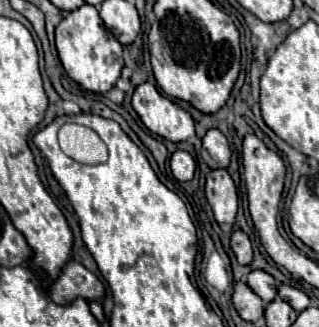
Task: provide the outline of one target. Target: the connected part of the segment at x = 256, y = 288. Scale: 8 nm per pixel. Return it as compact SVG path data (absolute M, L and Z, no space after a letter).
M254 270L254 272L250 272L246 284L248 284L250 290L252 290L254 294L258 294L266 304L272 302L272 300L278 296L276 280L274 280L268 272L264 272L264 270Z

